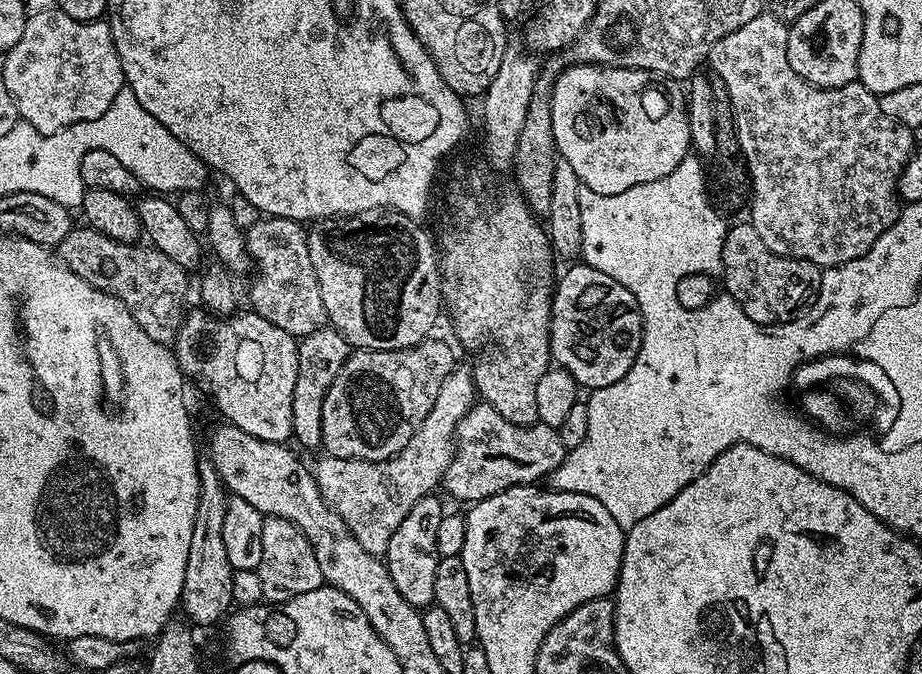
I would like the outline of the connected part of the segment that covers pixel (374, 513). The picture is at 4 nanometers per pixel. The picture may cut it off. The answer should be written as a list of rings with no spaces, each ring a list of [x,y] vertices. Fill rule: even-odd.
[[[457,366],[446,382],[442,382],[442,390],[438,390],[438,398],[434,398],[430,414],[422,426],[414,430],[414,438],[406,442],[398,455],[389,460],[351,460],[324,454],[314,464],[314,475],[318,490],[322,490],[322,498],[326,498],[342,522],[346,522],[350,534],[358,538],[358,546],[362,546],[362,550],[371,556],[383,557],[394,530],[398,530],[402,518],[410,514],[414,502],[441,487],[452,455],[456,452],[456,424],[477,400],[476,381],[471,371],[467,367]]]

